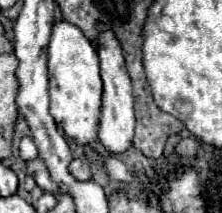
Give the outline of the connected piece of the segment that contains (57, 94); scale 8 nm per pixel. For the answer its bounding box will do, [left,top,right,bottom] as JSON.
[49,21,103,147]

